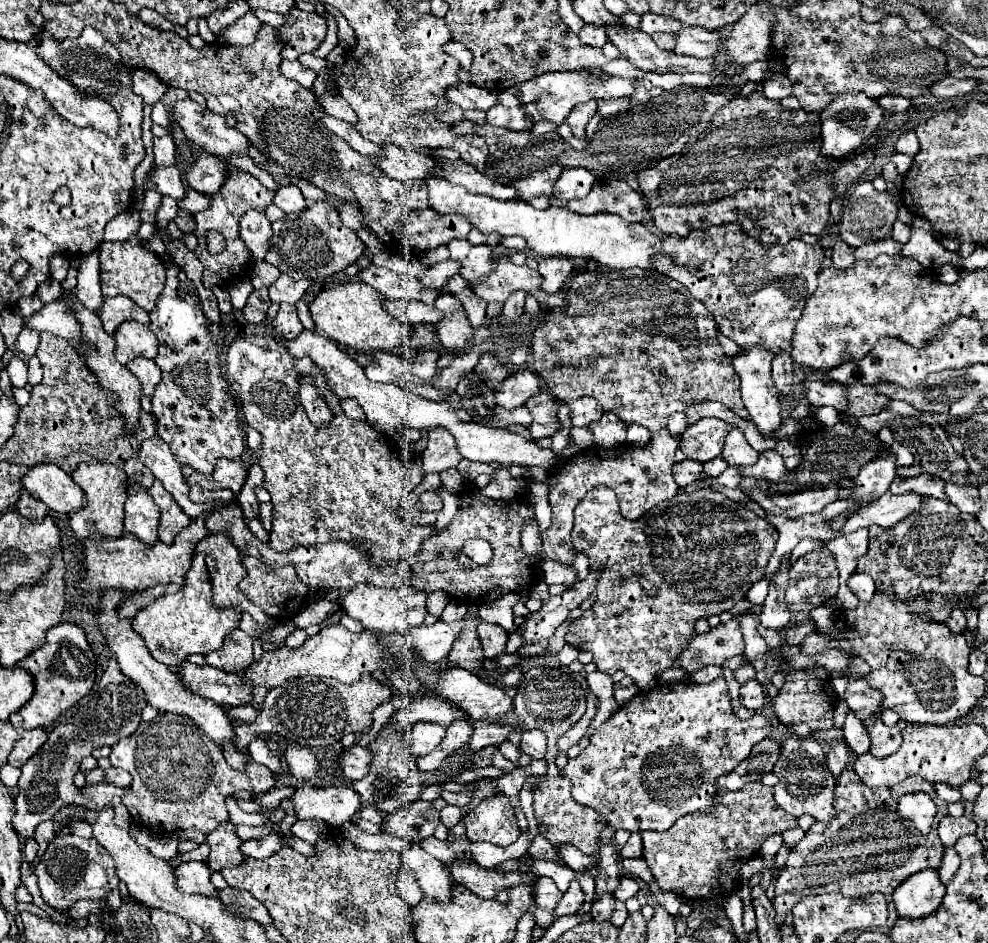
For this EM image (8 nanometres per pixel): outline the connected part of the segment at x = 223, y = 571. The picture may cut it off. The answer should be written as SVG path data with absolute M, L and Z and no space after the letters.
M212 534L208 536L206 540L202 540L202 544L198 544L196 552L204 554L206 556L206 564L208 564L208 570L210 570L210 576L212 576L212 590L214 590L214 604L218 608L232 608L232 606L240 606L244 612L252 614L252 618L258 622L258 624L268 624L272 618L266 616L256 604L252 604L248 600L246 594L242 594L238 590L238 582L246 576L246 568L242 566L242 560L240 560L240 552L230 544L230 538L228 536L218 536L218 534Z

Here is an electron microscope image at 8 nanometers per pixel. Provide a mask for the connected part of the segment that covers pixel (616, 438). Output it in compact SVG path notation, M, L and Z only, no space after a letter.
M604 412L604 416L588 428L594 434L594 444L600 448L616 448L626 442L626 424L612 412Z

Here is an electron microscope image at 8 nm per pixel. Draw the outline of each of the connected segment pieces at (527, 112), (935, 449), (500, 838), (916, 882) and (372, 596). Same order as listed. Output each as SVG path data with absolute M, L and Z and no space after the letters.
M546 72L520 86L498 92L498 102L486 112L486 124L502 126L502 128L516 130L516 132L530 130L540 120L548 120L548 122L554 122L560 126L576 104L588 102L592 98L594 100L612 100L612 98L630 96L634 90L634 82L636 80L622 80L622 78L590 80L590 76L586 76L586 72Z
M890 402L890 406L886 408L886 412L882 412L882 414L874 414L874 416L863 416L860 418L840 414L839 417L843 423L857 423L858 426L866 428L870 434L878 434L878 430L880 430L882 426L888 426L888 428L898 436L898 440L900 440L902 444L906 444L910 450L914 450L912 454L916 456L916 460L922 460L924 472L930 472L930 474L934 474L934 476L938 476L938 478L942 478L942 480L946 480L946 482L968 484L966 476L968 476L970 470L968 470L968 464L966 464L964 456L960 456L960 454L952 448L952 444L950 444L950 440L948 440L944 428L942 428L930 414L918 412L918 410L912 408L910 404Z
M492 796L482 800L466 818L466 836L472 842L492 842L510 846L518 840L520 828L508 796Z
M922 870L894 890L892 898L900 918L918 920L934 914L944 898L944 884L934 870Z
M358 584L342 598L342 608L350 618L360 620L366 630L378 630L378 632L388 632L388 634L392 634L392 632L404 634L406 630L416 628L424 622L426 592L410 588L410 586L376 588L372 584Z

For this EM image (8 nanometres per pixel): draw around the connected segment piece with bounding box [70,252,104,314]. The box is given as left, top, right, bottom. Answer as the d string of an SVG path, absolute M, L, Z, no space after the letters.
M98 252L90 256L82 256L78 268L78 286L70 290L70 294L78 296L78 300L92 312L100 312L104 304L104 296L100 290L100 260Z

